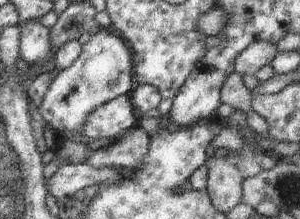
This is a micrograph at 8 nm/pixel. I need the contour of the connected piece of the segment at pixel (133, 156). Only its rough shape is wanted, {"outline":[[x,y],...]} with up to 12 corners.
{"outline":[[136,125],[83,162],[140,170],[149,134]]}

